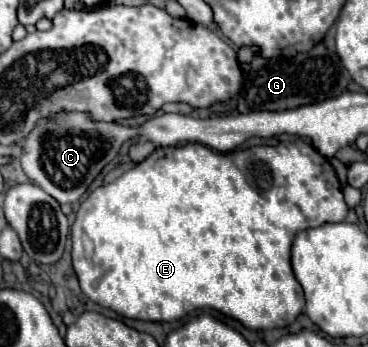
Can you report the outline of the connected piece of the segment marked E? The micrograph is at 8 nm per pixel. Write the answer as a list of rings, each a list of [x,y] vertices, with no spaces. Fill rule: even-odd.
[[[304,140],[278,144],[280,164],[278,164],[278,172],[274,176],[274,188],[272,188],[270,198],[262,198],[254,188],[250,188],[250,184],[246,184],[244,166],[240,164],[240,160],[248,158],[248,156],[250,156],[250,148],[236,149],[234,152],[228,152],[228,154],[212,152],[204,144],[156,148],[156,152],[152,156],[148,156],[144,162],[140,162],[134,168],[130,168],[128,172],[124,172],[118,180],[104,184],[100,188],[96,188],[94,192],[90,192],[88,198],[80,204],[80,210],[78,210],[76,220],[72,224],[72,262],[74,262],[74,270],[78,274],[82,292],[92,302],[96,302],[104,308],[112,308],[120,316],[132,318],[132,320],[172,322],[172,320],[178,320],[189,315],[196,309],[211,308],[234,318],[234,320],[240,320],[250,330],[272,330],[272,328],[284,328],[284,326],[292,324],[298,318],[298,314],[302,312],[302,306],[304,306],[302,286],[294,278],[292,266],[290,266],[292,240],[300,230],[316,228],[316,226],[328,224],[328,222],[344,222],[344,218],[348,214],[348,206],[342,198],[342,188],[340,188],[340,182],[336,178],[334,168],[330,166],[330,162],[322,154],[316,152],[316,148],[312,144],[308,144]],[[326,180],[330,180],[332,190],[326,188]]]

